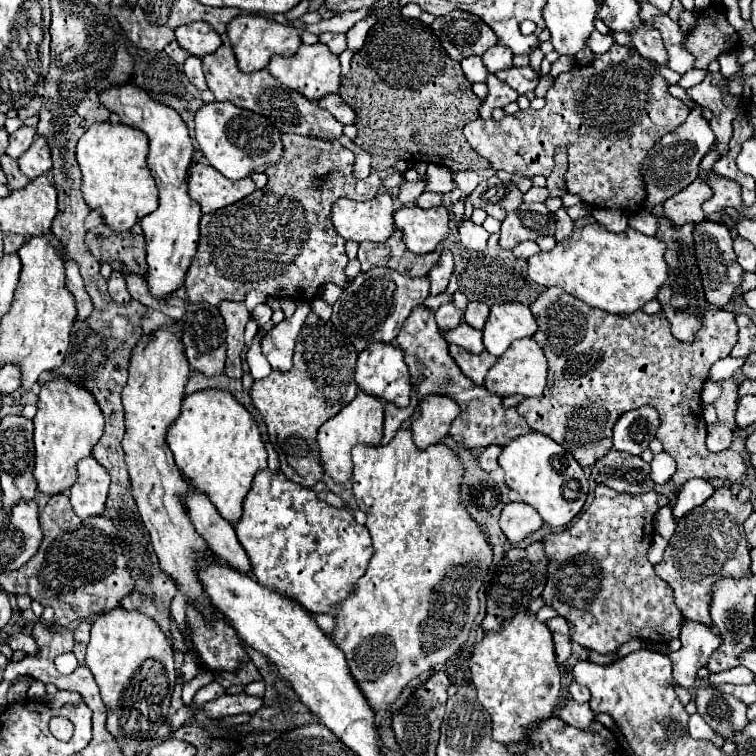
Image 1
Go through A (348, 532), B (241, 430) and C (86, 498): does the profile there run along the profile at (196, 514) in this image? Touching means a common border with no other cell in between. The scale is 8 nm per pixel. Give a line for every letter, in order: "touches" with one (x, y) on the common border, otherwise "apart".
A: touches (243, 549)
B: touches (212, 504)
C: apart

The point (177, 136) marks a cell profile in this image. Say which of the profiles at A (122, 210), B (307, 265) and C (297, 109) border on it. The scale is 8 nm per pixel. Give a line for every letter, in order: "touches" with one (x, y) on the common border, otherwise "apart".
A: touches (147, 166)
B: touches (195, 251)
C: apart

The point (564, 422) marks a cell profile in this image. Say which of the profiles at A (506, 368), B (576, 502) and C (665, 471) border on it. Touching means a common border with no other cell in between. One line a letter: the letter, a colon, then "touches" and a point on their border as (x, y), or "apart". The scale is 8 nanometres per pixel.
A: touches (547, 367)
B: touches (559, 444)
C: touches (673, 460)

